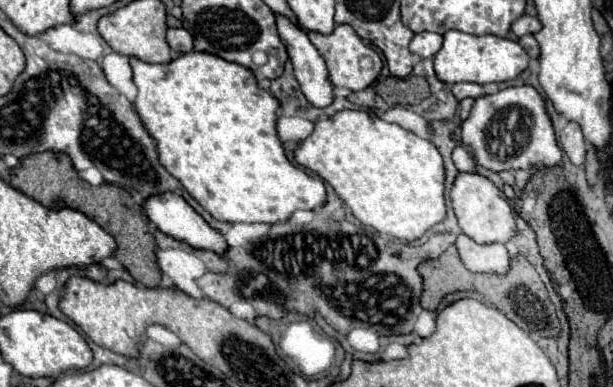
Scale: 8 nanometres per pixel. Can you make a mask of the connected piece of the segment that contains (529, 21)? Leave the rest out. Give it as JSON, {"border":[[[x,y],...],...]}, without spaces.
{"border":[[[519,16],[513,24],[511,24],[511,32],[515,32],[515,36],[523,36],[523,34],[535,34],[541,28],[539,20],[535,16]]]}

